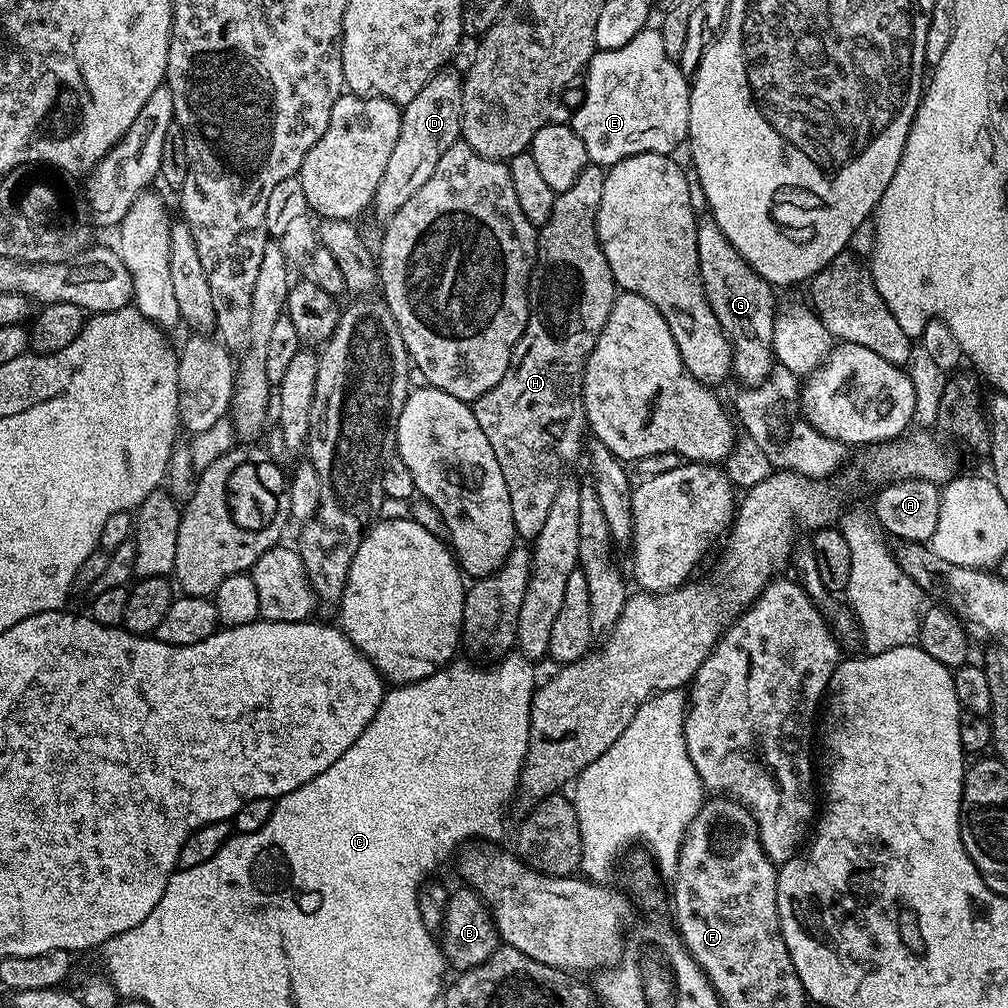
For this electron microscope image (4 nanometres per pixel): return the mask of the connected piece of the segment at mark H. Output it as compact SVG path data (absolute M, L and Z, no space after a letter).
M589 163L574 178L574 184L570 190L558 192L554 202L554 210L550 210L550 218L545 224L539 225L538 235L536 237L536 265L532 267L532 277L528 283L528 321L526 330L522 338L514 346L512 351L512 361L502 374L502 382L494 386L486 394L482 394L471 405L474 418L478 418L478 426L482 426L482 434L490 442L490 447L494 450L494 458L498 458L498 466L502 466L502 478L506 478L506 490L510 494L510 510L514 514L514 526L516 527L517 537L535 538L542 530L542 525L546 523L546 518L550 518L550 506L554 503L554 494L558 494L561 480L565 479L564 463L567 460L581 459L582 445L586 440L586 429L588 428L588 419L584 409L584 363L588 356L594 350L594 342L598 342L598 334L602 334L602 326L606 326L606 318L610 318L610 310L614 306L618 295L616 279L606 262L606 256L602 254L602 246L598 242L596 233L596 215L598 214L598 202L602 202L602 186L604 185L605 169L599 164Z

